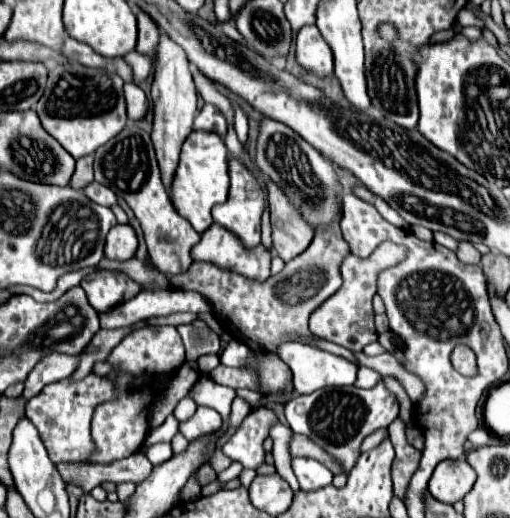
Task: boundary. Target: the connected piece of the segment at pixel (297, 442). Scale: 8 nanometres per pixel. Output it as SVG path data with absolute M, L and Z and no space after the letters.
M293 435L289 449L291 449L293 457L309 457L309 459L323 463L333 475L343 473L343 467L337 461L333 461L333 457L327 451L321 451L321 447L317 447L317 443L309 441L309 437L305 437L305 435Z

